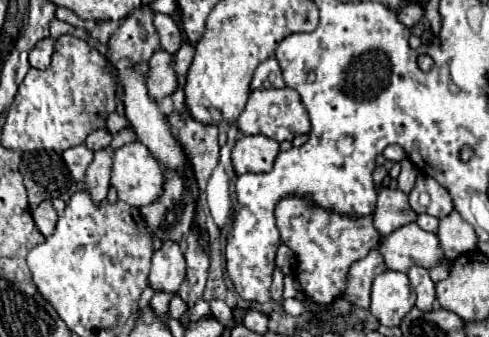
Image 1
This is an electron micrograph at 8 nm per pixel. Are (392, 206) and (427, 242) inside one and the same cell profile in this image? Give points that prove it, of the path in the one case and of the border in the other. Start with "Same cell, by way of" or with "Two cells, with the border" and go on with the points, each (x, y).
Two cells, with the border (382, 238), (389, 236), (389, 233), (394, 232), (394, 230), (397, 230), (398, 228), (405, 226), (406, 224), (411, 224), (412, 222), (416, 221)

